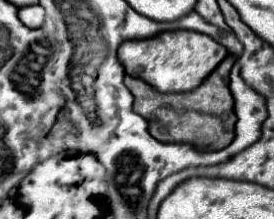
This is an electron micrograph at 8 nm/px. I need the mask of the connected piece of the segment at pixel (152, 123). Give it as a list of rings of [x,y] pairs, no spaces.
[[[228,56],[222,66],[218,66],[206,82],[202,82],[196,90],[186,94],[162,94],[148,86],[140,78],[126,76],[124,84],[134,96],[134,112],[148,120],[150,134],[164,144],[190,144],[202,152],[214,152],[228,146],[234,138],[234,100],[228,90],[228,76],[234,66],[234,56]]]

